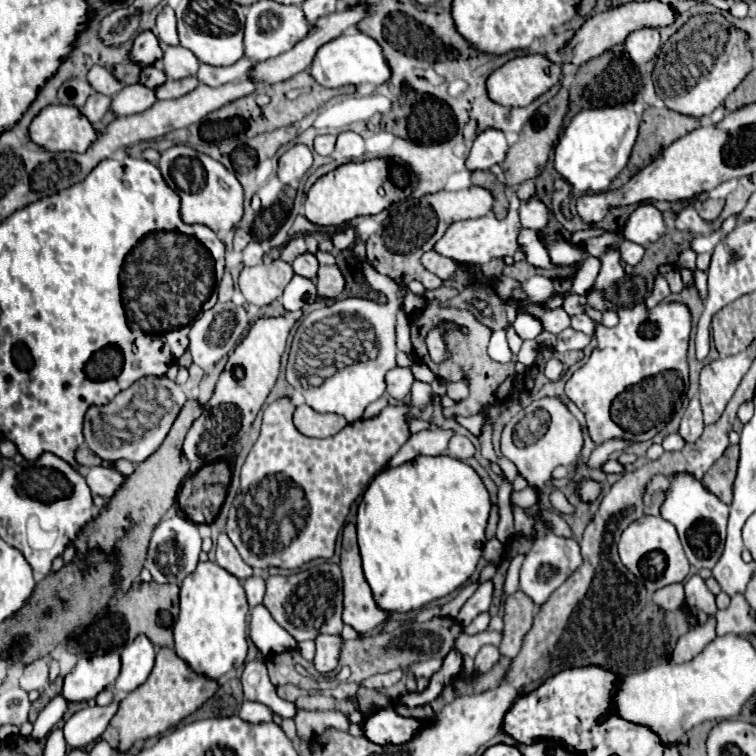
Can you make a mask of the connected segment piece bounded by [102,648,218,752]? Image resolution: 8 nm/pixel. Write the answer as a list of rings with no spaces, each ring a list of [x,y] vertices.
[[[160,648],[156,654],[154,670],[150,672],[148,680],[120,702],[120,708],[112,718],[108,730],[104,732],[102,740],[106,740],[116,752],[128,752],[138,740],[160,736],[162,732],[196,712],[216,692],[216,688],[218,684],[214,680],[196,676],[184,664],[184,660],[176,656],[176,652],[172,652],[170,648]]]

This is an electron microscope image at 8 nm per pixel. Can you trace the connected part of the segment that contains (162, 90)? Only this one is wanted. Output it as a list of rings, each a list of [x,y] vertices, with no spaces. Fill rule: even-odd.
[[[188,76],[188,78],[182,78],[182,80],[168,80],[156,90],[156,96],[160,100],[180,98],[180,96],[192,92],[196,86],[198,86],[198,78],[196,76]]]

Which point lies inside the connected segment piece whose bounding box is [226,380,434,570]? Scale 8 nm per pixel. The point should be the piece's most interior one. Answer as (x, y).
(295, 494)

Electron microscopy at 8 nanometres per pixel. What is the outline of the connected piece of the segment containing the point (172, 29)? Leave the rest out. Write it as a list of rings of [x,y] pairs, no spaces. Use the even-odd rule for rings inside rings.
[[[164,6],[164,10],[158,14],[156,18],[156,28],[154,28],[158,40],[162,44],[170,44],[170,46],[176,46],[180,40],[178,40],[178,30],[176,30],[176,14],[170,6]]]

